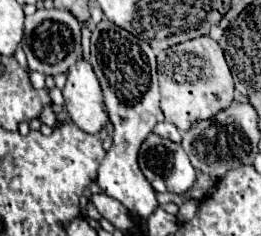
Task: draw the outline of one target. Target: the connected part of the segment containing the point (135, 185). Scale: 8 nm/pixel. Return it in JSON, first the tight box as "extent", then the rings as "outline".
{"extent":[90,20,160,220],"outline":[[[102,20],[92,30],[90,62],[100,80],[104,92],[104,106],[114,126],[114,144],[100,164],[98,186],[106,196],[122,202],[130,214],[140,220],[146,220],[158,208],[158,200],[154,188],[138,168],[138,152],[146,136],[152,132],[156,124],[156,114],[160,112],[156,56],[144,40],[132,36],[130,32],[108,20]]]}

